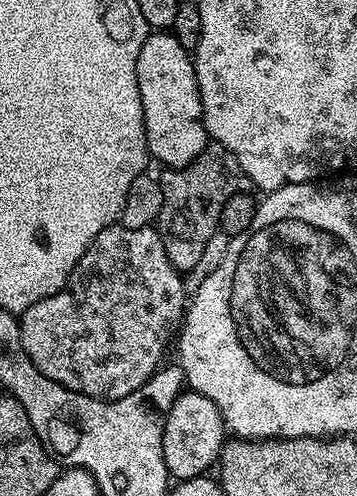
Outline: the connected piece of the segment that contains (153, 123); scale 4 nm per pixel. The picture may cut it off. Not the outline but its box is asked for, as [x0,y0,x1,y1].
[137,29,209,169]

